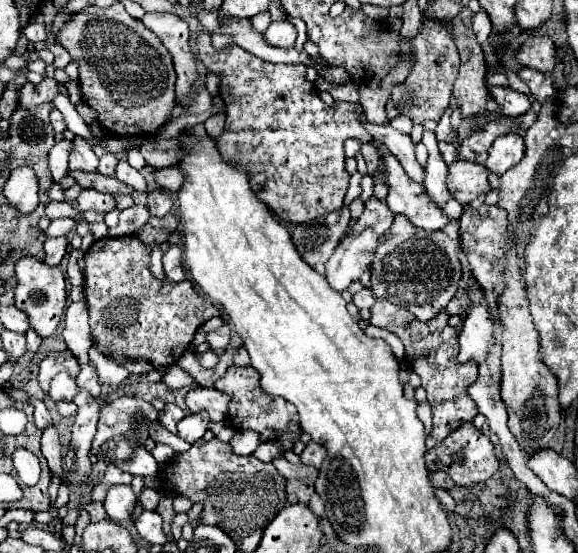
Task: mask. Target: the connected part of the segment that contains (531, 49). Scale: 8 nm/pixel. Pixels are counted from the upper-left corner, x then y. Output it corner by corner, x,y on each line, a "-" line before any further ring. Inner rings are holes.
537,37
521,47
521,51
517,53
517,61
523,67
533,67
541,73
551,73
557,63
555,51
557,49
549,37

